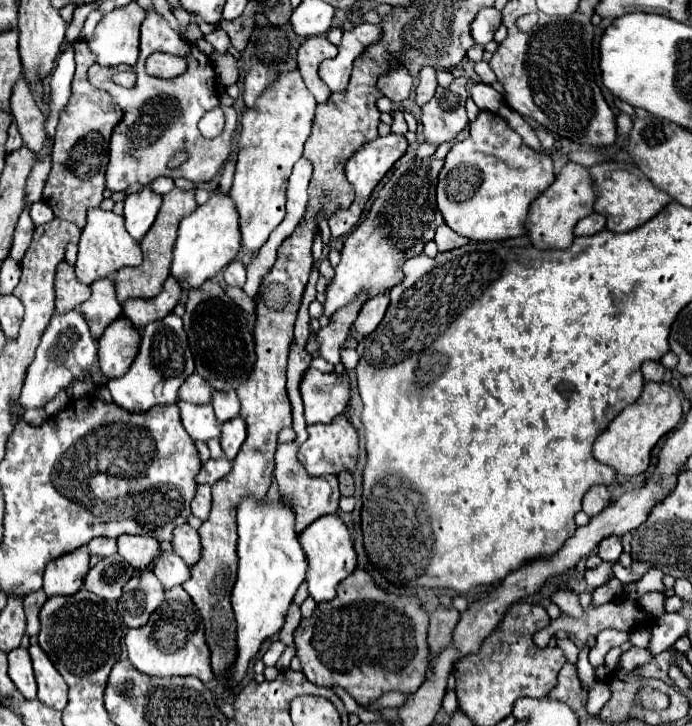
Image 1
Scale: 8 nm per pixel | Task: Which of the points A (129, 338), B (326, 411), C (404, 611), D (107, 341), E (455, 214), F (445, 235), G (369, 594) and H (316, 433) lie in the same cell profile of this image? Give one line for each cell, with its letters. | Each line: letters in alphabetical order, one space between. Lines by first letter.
A D
B
C G
E
F
H

